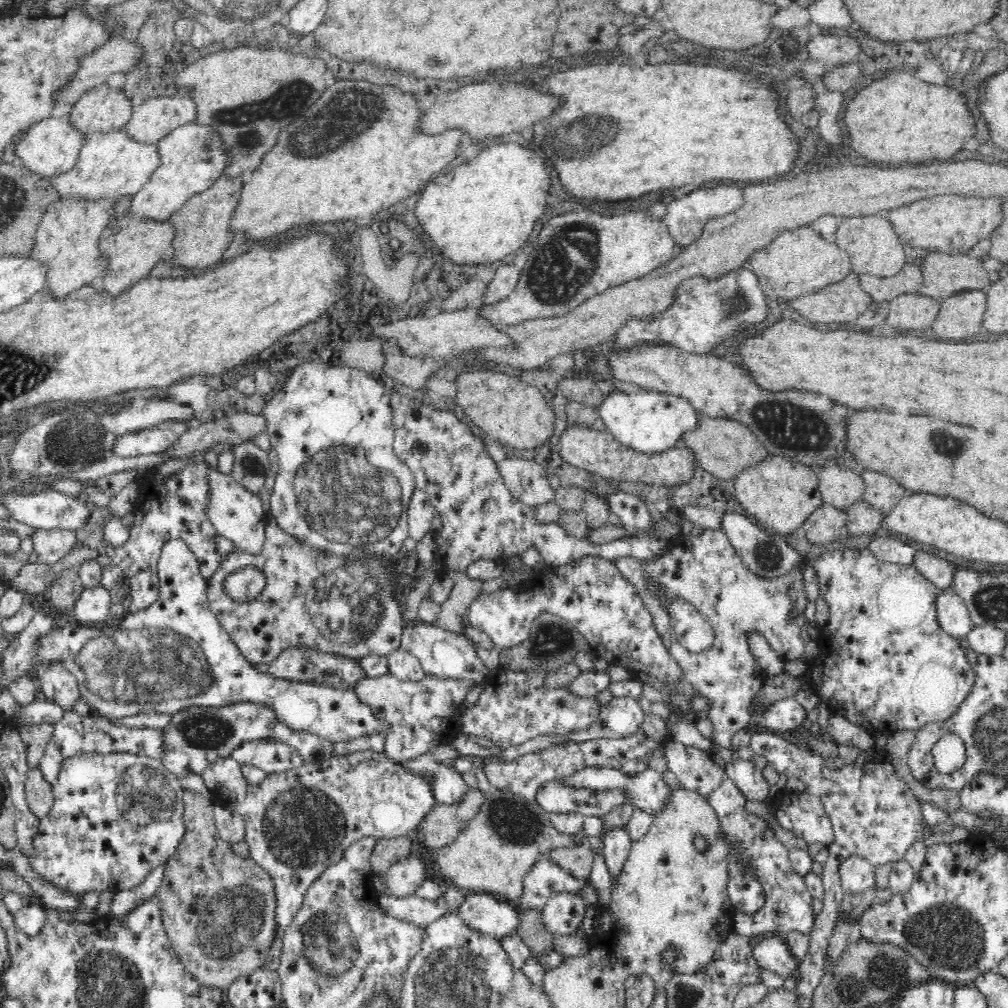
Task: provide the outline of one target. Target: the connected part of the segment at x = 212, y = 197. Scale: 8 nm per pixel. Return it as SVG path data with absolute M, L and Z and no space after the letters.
M242 174L221 176L214 186L207 191L192 196L190 200L169 218L176 228L176 236L171 249L173 259L178 266L184 268L207 269L210 264L222 261L224 252L236 238L237 230L233 228L232 220L242 194L244 180Z

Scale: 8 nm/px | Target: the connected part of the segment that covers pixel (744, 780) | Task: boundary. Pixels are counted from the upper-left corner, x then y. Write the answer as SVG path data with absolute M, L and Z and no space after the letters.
M734 756L725 764L727 775L738 785L748 800L764 800L769 796L768 782L760 772L756 772L754 763Z

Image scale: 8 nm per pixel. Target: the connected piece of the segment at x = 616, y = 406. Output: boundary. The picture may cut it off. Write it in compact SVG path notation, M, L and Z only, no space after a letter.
M628 386L610 391L598 408L605 428L618 442L647 453L681 444L682 433L697 421L695 412L690 401L678 395Z

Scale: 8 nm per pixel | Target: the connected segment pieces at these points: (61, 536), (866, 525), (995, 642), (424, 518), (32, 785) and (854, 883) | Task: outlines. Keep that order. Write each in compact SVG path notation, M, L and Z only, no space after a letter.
M36 529L32 535L35 554L39 562L51 565L58 563L75 543L75 531L68 529Z
M861 497L858 501L848 505L846 509L848 513L846 526L849 533L875 535L878 530L882 529L885 514L873 504L868 504L864 498Z
M984 622L973 624L972 630L966 634L962 642L980 654L992 656L1000 655L1007 641L1004 631Z
M415 486L409 495L405 518L408 519L405 526L407 534L416 540L436 528L436 512L430 495L418 486Z
M40 767L28 769L25 778L25 795L30 809L42 818L52 808L53 784L46 780Z
M851 854L838 865L837 873L844 893L861 893L874 884L876 865L862 855Z

